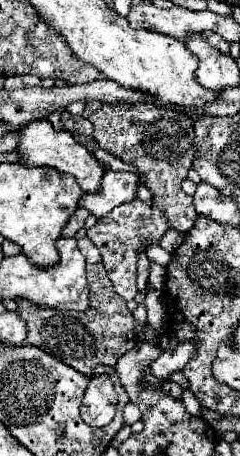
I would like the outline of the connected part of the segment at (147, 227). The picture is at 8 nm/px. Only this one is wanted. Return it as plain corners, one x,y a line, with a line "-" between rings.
133,199
125,205
119,205
117,209
113,209
111,213
107,213
105,217
101,217
91,229
87,229
87,237
95,243
95,247
101,251
101,259
107,271
107,277
111,279
115,293
123,299
123,301
131,301
137,295
137,249
141,245
141,241
153,243
161,239
161,235
169,229
167,219
163,217
161,209
157,209
157,205
153,201
141,201
141,199

